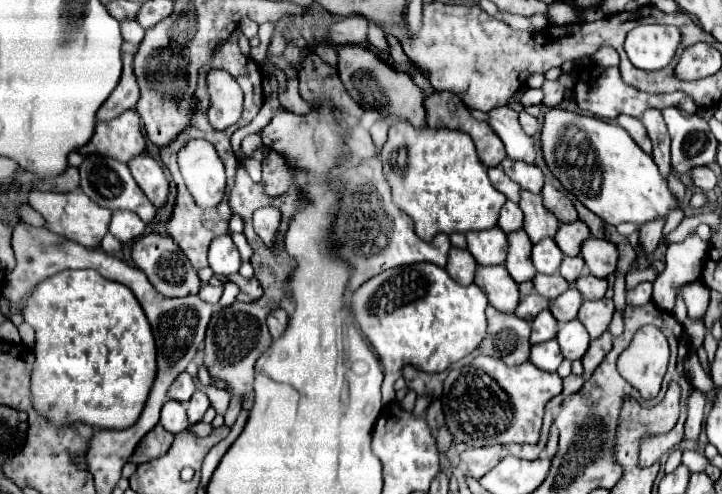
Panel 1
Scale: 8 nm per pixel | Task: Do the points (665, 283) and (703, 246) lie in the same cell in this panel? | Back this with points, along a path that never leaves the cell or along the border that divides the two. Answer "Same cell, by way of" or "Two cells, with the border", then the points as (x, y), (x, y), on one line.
Same cell, by way of (679, 260)

